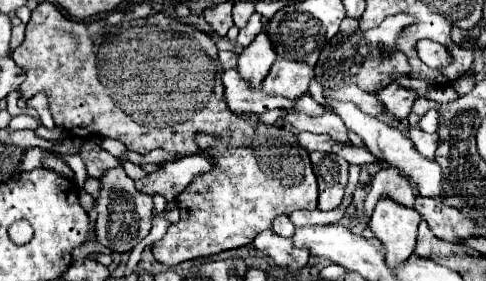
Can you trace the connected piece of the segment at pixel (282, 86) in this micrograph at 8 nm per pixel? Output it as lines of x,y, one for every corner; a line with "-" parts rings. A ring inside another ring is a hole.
276,59
262,83
262,89
266,93
296,99
298,95
308,91
312,79
314,79
314,69
308,63

